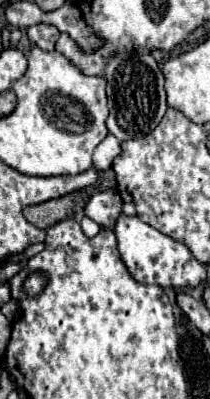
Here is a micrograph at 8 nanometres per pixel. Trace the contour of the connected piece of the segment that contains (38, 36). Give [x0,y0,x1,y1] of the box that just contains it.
[29,23,59,51]

